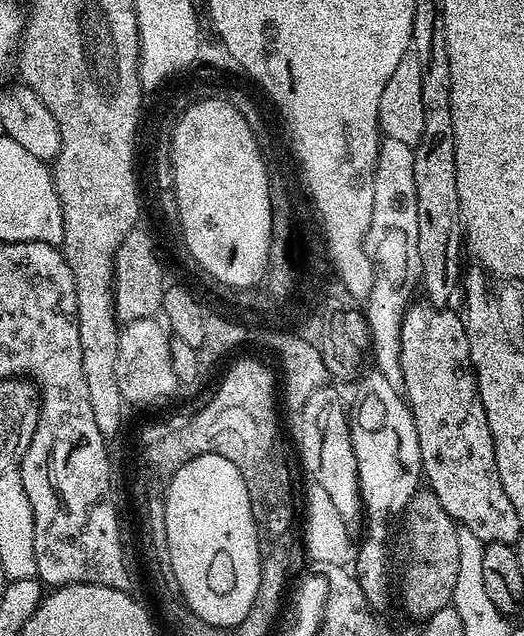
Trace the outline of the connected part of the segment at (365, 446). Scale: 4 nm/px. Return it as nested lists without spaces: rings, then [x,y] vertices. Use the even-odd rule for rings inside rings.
[[[367,372],[357,382],[358,402],[349,414],[352,451],[356,451],[358,482],[364,510],[366,537],[356,549],[353,572],[371,609],[382,611],[390,601],[390,577],[386,574],[386,524],[406,512],[424,481],[416,423],[405,396],[384,375]]]

